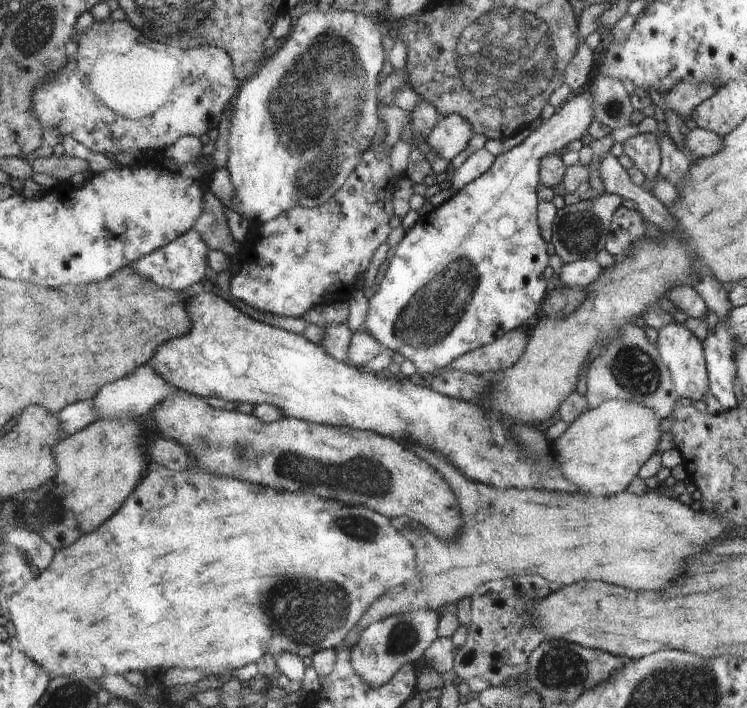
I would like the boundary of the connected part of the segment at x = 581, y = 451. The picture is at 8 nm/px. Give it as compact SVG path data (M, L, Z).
M605 400L600 406L583 412L568 425L566 432L552 441L564 478L582 492L602 498L626 490L640 466L657 450L662 435L658 420L661 423L656 412L630 400Z

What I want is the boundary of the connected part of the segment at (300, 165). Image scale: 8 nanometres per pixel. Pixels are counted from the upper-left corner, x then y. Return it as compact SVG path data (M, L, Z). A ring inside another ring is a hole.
M308 8L304 10L298 18L292 30L290 30L289 38L286 43L278 48L278 50L268 58L268 60L260 64L255 76L242 84L240 92L238 92L235 107L231 112L230 130L228 130L228 154L226 168L230 174L230 180L234 184L234 196L232 196L232 209L244 219L254 224L259 222L268 222L268 220L276 219L282 212L288 212L292 207L319 207L321 204L327 203L328 200L342 188L344 181L354 172L354 166L360 164L360 154L366 150L366 146L370 144L374 132L376 132L376 118L378 118L376 108L376 78L384 66L384 52L382 52L382 44L380 38L382 34L388 34L390 26L384 26L384 22L380 22L378 18L370 18L366 14L337 10L320 10L320 8Z

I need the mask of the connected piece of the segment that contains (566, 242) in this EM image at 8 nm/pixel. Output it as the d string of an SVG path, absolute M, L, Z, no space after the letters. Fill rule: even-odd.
M607 192L596 198L581 199L578 203L557 209L550 241L560 260L568 264L577 260L595 259L596 253L605 248L612 217L623 200L624 198Z

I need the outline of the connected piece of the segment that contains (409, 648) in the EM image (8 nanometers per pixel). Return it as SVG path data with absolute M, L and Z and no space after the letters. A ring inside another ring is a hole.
M416 608L412 612L390 616L390 618L384 618L382 622L369 624L361 633L360 640L350 649L351 664L360 674L360 678L370 688L378 688L390 682L404 664L419 662L432 642L438 638L440 615L436 610Z

